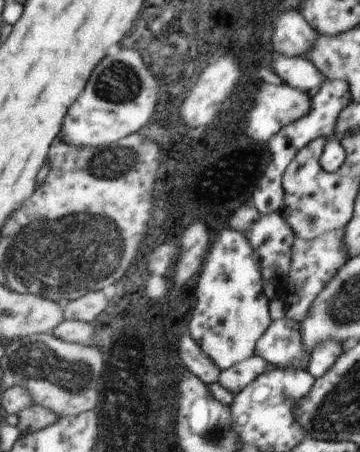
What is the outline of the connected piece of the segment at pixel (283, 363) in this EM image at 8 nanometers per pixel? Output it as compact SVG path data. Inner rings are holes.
M287 317L275 319L255 343L253 355L261 357L277 371L307 371L309 353L301 341L301 323Z

